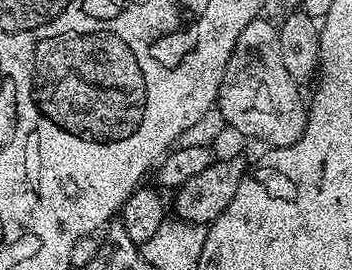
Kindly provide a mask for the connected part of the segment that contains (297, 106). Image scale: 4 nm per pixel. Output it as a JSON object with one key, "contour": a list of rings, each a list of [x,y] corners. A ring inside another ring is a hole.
{"contour":[[[266,18],[249,22],[241,30],[241,38],[237,38],[237,46],[225,66],[225,78],[221,78],[217,110],[223,115],[224,125],[251,140],[260,140],[267,148],[293,146],[307,125],[309,104],[299,92],[300,85],[289,78],[281,59],[278,27]]]}

